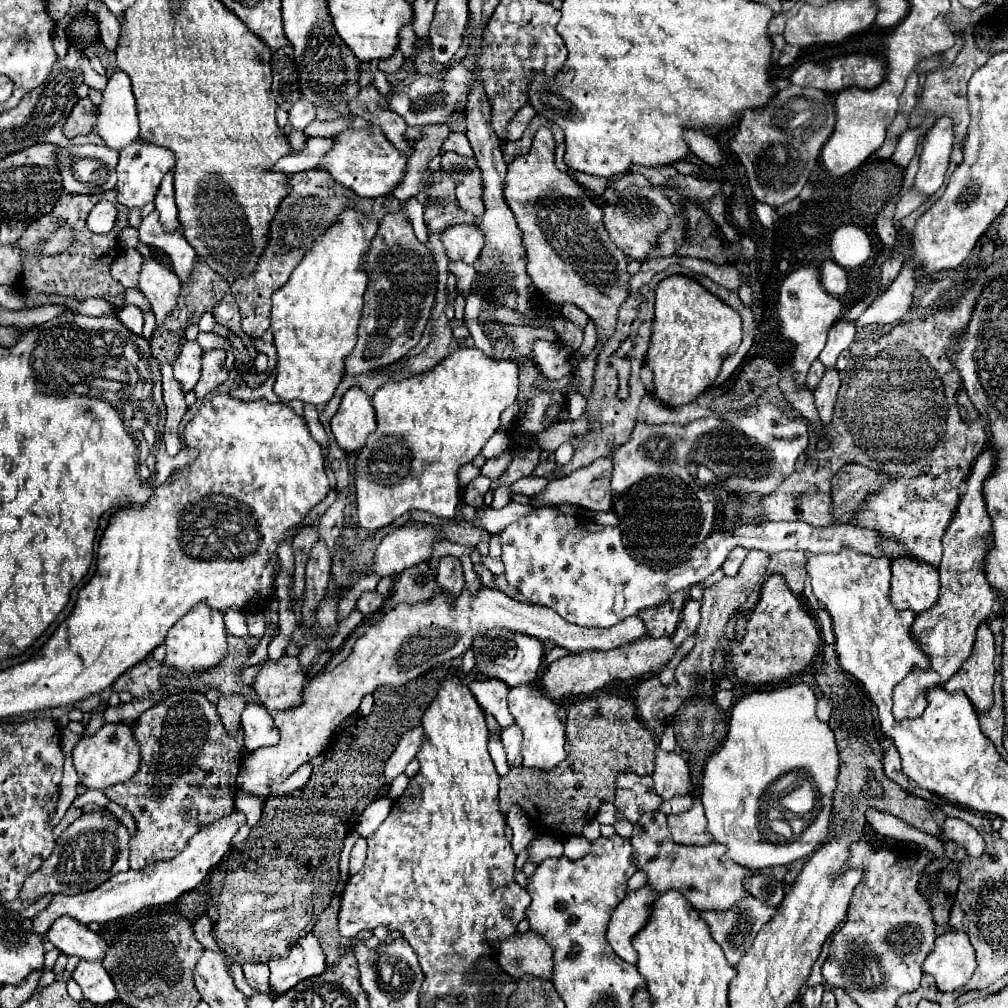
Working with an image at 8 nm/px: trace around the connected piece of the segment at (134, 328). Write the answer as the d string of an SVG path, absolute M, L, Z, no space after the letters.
M126 306L122 310L118 310L118 320L134 334L142 334L142 310L137 306Z

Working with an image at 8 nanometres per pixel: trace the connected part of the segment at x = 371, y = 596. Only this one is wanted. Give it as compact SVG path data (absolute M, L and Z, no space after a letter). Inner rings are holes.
M364 592L364 594L360 596L356 608L358 608L364 616L370 616L370 614L378 612L382 604L384 604L384 598L382 598L380 594L376 594L376 592Z

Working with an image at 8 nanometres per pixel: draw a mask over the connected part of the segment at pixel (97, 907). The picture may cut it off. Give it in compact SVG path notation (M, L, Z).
M234 808L232 814L200 828L200 832L196 832L196 836L192 836L188 840L186 848L172 860L154 862L154 864L146 866L144 870L120 872L120 874L112 876L108 882L104 882L102 886L94 888L92 892L84 892L84 894L76 894L76 896L64 896L64 894L52 896L50 904L32 918L32 930L38 936L44 936L44 932L48 932L48 928L60 916L74 916L74 920L78 920L80 924L90 924L90 922L106 924L106 922L136 914L144 908L172 904L184 892L194 890L206 878L206 874L222 860L222 856L230 850L232 836L238 832L238 828L244 822L246 822L246 814L240 812L238 808Z

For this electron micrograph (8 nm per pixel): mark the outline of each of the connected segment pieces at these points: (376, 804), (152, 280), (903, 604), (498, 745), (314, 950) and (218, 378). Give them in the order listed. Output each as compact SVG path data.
M382 796L382 798L376 798L372 800L366 810L360 814L358 818L358 824L356 824L356 832L364 838L368 838L370 834L376 832L376 828L386 820L386 816L390 814L390 808L392 808L392 800Z
M146 258L140 272L140 290L150 300L156 314L156 326L160 328L166 316L176 310L176 300L180 294L178 276L156 260Z
M898 558L892 562L892 604L916 614L928 612L940 596L938 570L916 558Z
M490 736L490 742L488 742L488 750L490 750L490 756L496 764L496 770L500 776L506 776L510 772L510 766L506 762L506 752L502 748L502 742L498 736Z
M308 934L300 938L288 956L274 958L270 964L270 984L276 994L284 994L298 982L320 976L326 970L326 956L320 938Z
M210 350L202 356L202 376L194 388L196 398L204 400L214 388L218 388L222 382L226 382L228 372L224 368L226 352L224 350Z

